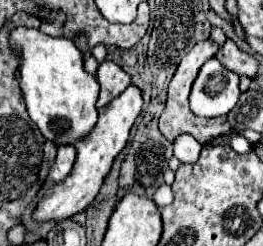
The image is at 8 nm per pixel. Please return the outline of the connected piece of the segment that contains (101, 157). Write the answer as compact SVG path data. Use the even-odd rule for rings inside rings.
M129 85L119 97L115 97L109 105L105 105L103 109L99 109L99 121L95 123L95 129L91 133L87 133L87 137L83 137L83 141L75 143L77 149L77 157L75 157L75 165L71 169L71 173L55 183L39 201L37 207L33 211L33 219L43 223L43 221L63 221L73 217L75 213L81 213L87 205L91 205L91 201L95 199L95 195L99 193L103 179L107 177L113 159L123 151L123 147L127 145L129 139L129 131L137 119L137 115L141 113L143 107L143 97L141 91L135 85Z

